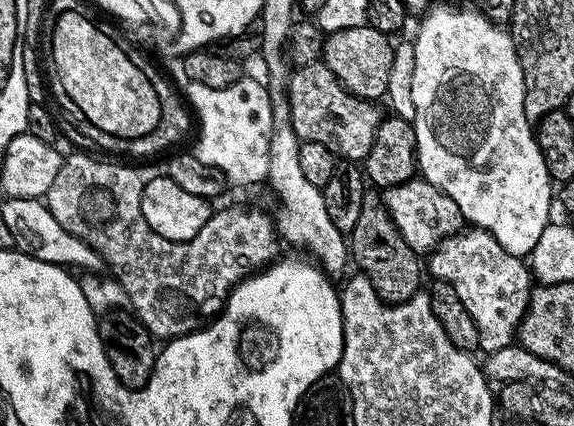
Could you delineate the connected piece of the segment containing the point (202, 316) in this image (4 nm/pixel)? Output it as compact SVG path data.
M67 154L52 189L48 189L44 196L44 202L65 231L83 239L102 256L103 264L114 270L113 278L128 293L133 314L150 330L155 340L169 341L190 335L209 323L225 308L227 297L243 279L267 266L266 227L238 227L238 231L234 231L234 227L209 227L205 224L204 229L200 229L200 233L187 243L168 241L168 237L160 237L160 233L153 231L148 221L144 221L143 182L143 176L138 176L134 167L105 163L90 155Z

